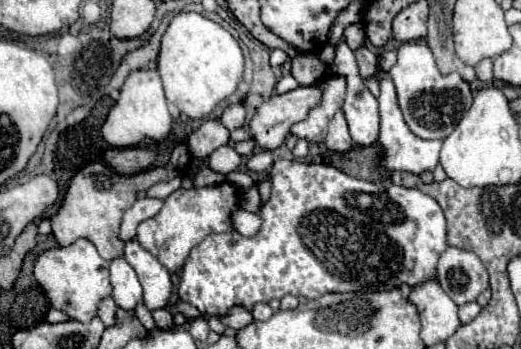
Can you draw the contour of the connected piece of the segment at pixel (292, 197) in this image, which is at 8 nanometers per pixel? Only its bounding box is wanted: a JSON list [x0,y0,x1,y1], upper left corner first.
[178,161,446,315]

